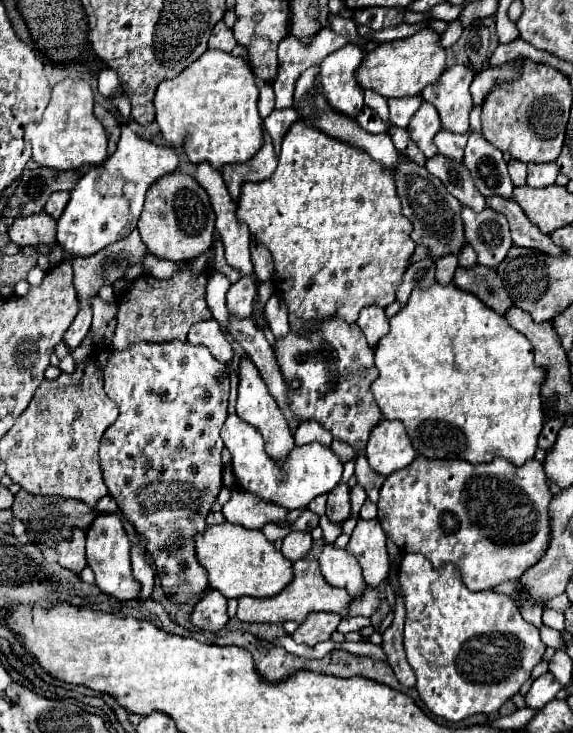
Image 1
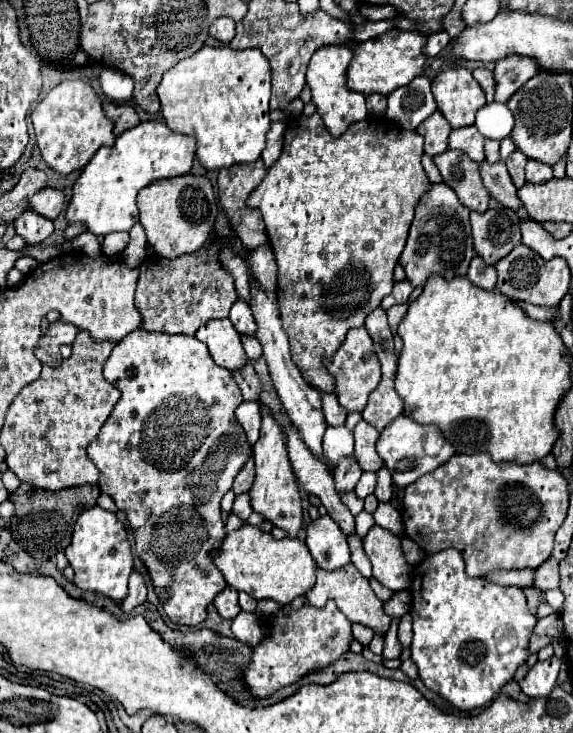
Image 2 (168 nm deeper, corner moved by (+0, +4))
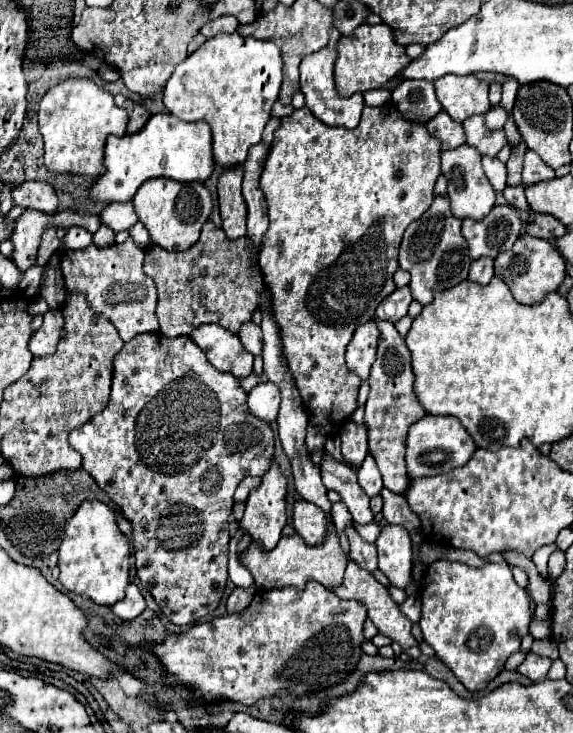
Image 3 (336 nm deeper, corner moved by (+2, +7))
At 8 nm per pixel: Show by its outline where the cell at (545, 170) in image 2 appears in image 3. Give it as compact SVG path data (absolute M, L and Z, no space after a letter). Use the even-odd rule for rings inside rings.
M527 150L525 164L523 164L523 182L529 186L529 184L541 182L541 180L549 180L553 176L555 176L555 170L549 168L535 152Z

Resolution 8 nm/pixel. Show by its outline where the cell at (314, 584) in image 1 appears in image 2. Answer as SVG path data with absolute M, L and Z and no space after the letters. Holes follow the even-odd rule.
M353 563L345 565L343 569L335 569L335 571L325 571L325 569L317 569L317 583L315 587L305 593L305 599L307 603L311 605L325 605L327 599L335 599L339 609L347 615L349 621L353 623L361 623L365 627L371 627L375 633L379 635L385 635L389 631L389 625L391 625L391 617L385 613L383 609L383 601L377 599L377 595L373 593L371 585L369 585L369 579L365 579L357 567Z

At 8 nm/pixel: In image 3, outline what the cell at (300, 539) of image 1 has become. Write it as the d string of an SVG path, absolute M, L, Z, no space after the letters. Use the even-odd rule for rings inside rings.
M273 458L269 470L261 476L261 486L251 490L247 502L245 502L245 514L243 514L243 520L239 522L239 526L251 534L251 538L255 542L261 542L265 550L273 550L281 538L281 530L287 522L287 502L285 502L285 496L287 496L287 478L283 476L277 460Z

